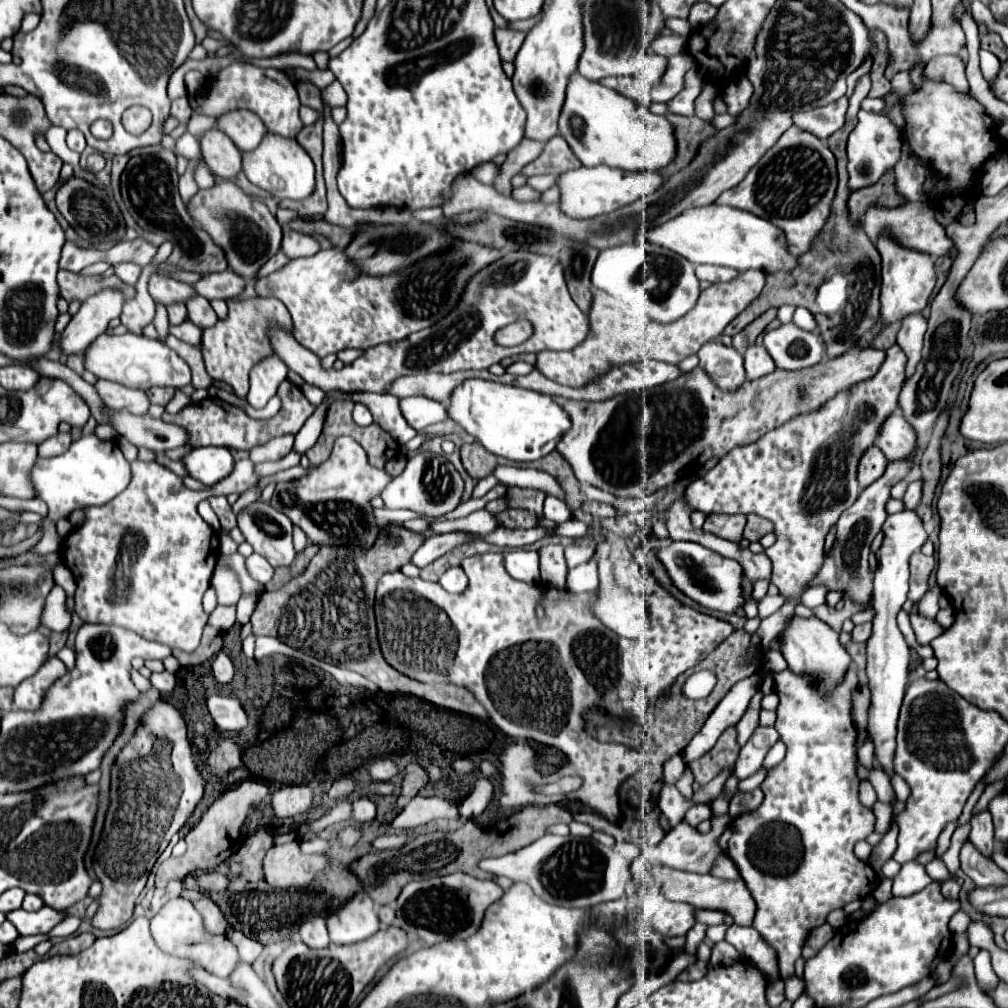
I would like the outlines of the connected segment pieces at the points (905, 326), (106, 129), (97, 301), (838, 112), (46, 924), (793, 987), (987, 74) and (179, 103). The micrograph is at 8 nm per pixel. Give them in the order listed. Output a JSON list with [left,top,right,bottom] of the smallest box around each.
[[898,313,926,377],[92,119,112,139],[60,289,124,355],[792,97,848,139],[6,905,68,935],[786,975,804,1001],[980,51,1000,83],[170,97,192,125]]

